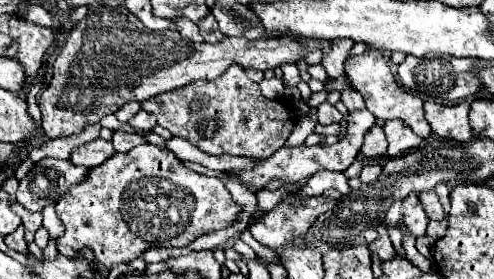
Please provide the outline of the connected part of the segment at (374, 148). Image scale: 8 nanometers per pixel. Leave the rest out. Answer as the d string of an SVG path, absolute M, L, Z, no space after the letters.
M372 126L366 134L364 134L364 144L362 144L362 154L370 156L370 158L378 158L386 154L386 134L382 130L382 126Z

